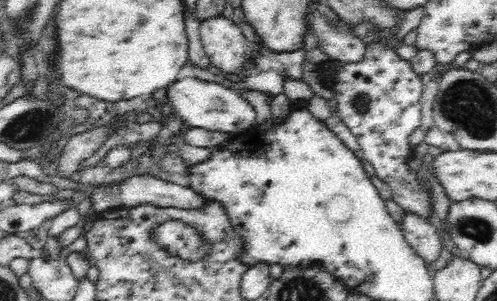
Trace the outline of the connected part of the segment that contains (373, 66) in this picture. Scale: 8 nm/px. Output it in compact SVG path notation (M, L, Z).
M373 40L365 48L362 58L355 61L324 60L314 66L316 75L324 84L332 89L336 99L336 118L347 126L352 134L356 136L359 149L362 150L362 158L370 162L375 174L385 181L392 189L394 200L403 209L416 211L420 215L429 218L434 215L430 209L430 195L426 187L416 177L416 171L410 171L408 161L412 155L413 147L408 143L408 136L420 126L422 120L422 96L427 88L421 74L412 66L412 60L406 60L398 54L397 46L392 42L380 42Z

